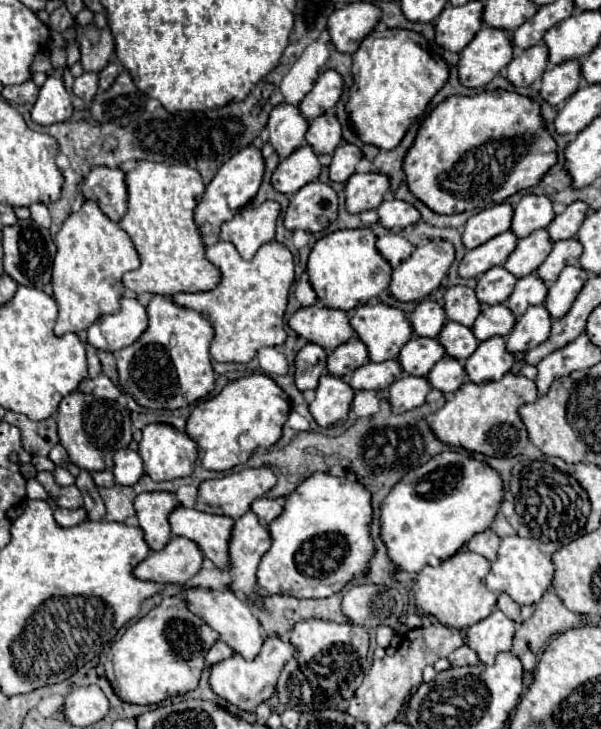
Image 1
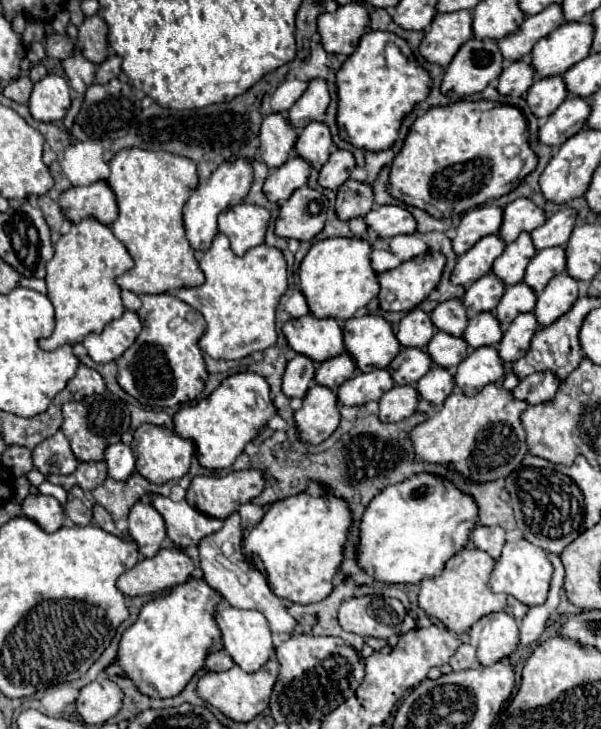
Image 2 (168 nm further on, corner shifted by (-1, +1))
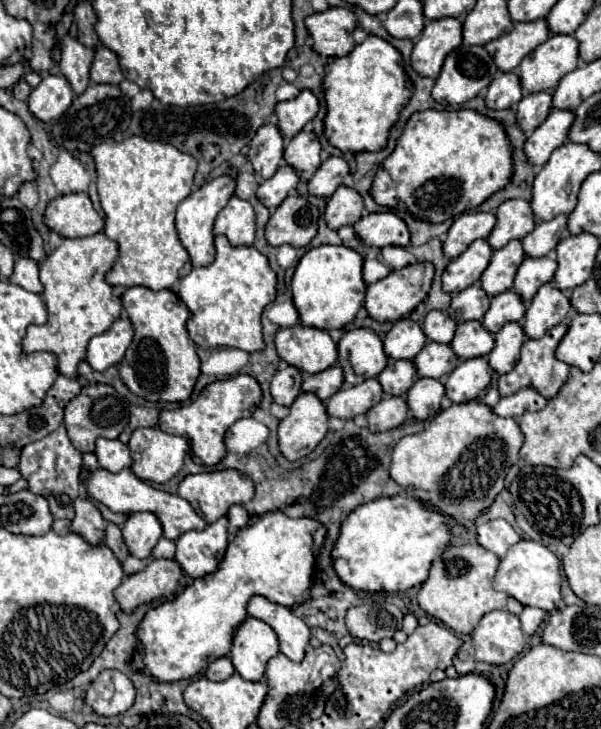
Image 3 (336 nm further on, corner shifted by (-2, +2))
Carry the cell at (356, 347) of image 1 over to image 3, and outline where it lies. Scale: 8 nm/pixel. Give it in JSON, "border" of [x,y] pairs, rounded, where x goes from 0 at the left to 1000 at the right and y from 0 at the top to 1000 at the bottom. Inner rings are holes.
{"border":[[[552,501],[532,512],[522,514],[506,514],[506,525],[502,525],[502,536],[512,539],[526,539],[536,550],[542,550],[546,545],[552,545],[572,525],[572,514],[569,506],[562,501]]]}

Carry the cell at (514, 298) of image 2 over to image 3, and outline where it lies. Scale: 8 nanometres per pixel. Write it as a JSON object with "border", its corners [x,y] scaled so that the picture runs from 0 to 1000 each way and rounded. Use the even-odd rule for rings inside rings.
{"border":[[[849,396],[819,407],[815,424],[805,432],[802,443],[815,457],[829,457],[839,449],[839,443],[869,440],[872,432],[875,432],[875,416],[855,396]]]}

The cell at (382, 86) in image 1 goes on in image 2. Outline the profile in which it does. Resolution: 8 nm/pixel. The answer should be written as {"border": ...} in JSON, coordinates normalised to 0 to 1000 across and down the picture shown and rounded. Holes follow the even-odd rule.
{"border":[[[611,44],[594,69],[561,96],[561,176],[564,187],[591,203],[634,209],[657,192],[671,162],[717,123],[714,102],[691,88],[681,60],[651,44]]]}

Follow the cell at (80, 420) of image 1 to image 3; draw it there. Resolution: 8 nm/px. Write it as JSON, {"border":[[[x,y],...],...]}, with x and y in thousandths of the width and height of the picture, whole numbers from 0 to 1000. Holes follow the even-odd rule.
{"border":[[[143,528],[133,542],[126,542],[106,564],[106,583],[113,588],[113,599],[126,616],[136,621],[156,621],[160,602],[196,602],[196,597],[213,583],[213,556],[203,550],[206,545],[183,528]]]}

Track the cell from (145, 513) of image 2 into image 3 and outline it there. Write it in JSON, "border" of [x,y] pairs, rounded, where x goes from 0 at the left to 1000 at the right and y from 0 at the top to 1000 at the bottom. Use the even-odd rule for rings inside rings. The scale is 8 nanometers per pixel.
{"border":[[[233,701],[213,709],[203,731],[213,756],[230,767],[246,767],[263,739],[270,737],[270,720],[256,704]]]}

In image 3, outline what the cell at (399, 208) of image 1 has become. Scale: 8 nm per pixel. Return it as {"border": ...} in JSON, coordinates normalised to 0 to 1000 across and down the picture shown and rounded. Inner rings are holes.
{"border":[[[652,289],[642,292],[609,292],[592,309],[592,322],[616,333],[619,339],[642,339],[642,336],[682,336],[682,317],[676,306]]]}

